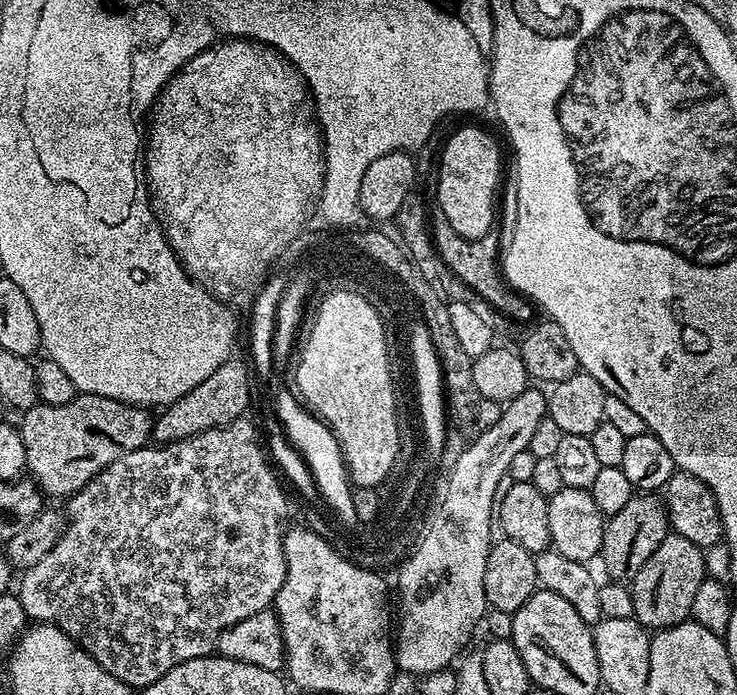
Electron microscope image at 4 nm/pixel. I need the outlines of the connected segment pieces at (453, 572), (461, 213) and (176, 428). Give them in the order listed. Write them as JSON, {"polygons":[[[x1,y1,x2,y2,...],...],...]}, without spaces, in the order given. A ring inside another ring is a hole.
{"polygons":[[[529,386,525,392,518,394,513,400,509,400,503,405,498,422,494,422,494,426,485,428,479,433,480,437,457,458,456,465,452,468,452,473,447,474,446,498,438,503,438,507,436,508,438,510,433,514,432,521,428,524,428,529,426,529,425,532,423,529,422,535,419,537,414,550,408,553,406,559,398,568,398,571,400,570,400,616,398,612,398,627,394,632,394,647,396,649,396,667,401,673,413,672,416,678,423,678,431,675,433,672,443,672,449,667,450,664,448,663,450,663,452,659,455,661,457,657,473,643,472,635,475,634,476,627,478,627,479,624,481,627,482,621,486,616,486,609,488,608,488,599,484,593,484,579,486,578,486,558,488,557,488,551,492,549,494,543,492,528,494,532,494,509,498,504,498,493,501,491,502,485,508,476,510,462,517,454,528,451,530,437,534,435,534,426,538,426,538,422,544,415,546,415,545,393,543,391,540,393,539,390,536,389,536,386]],[[460,128,438,152,438,170,440,177,436,180,436,200,438,211,446,214,446,222,462,234,462,238,482,238,493,231,492,223,496,220,496,191,500,188,500,148,488,132,480,128]],[[230,358,206,382,198,382,190,394,178,398,173,404,167,405,163,409,161,416,155,417,152,425,151,439,156,444,169,444,178,442,182,438,190,438,202,434,206,430,221,428,227,424,233,424,235,420,241,419,248,408,248,399,252,392,248,389,248,372,242,365,236,361,236,358]]]}

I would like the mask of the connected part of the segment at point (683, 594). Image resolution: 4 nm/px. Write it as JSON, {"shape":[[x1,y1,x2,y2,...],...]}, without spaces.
{"shape":[[670,534,642,562,642,570,630,582,634,598,634,619,649,630,672,628,676,624,685,623,691,617,694,598,698,594,698,586,706,579,704,572,705,549,694,546,694,542,681,536]]}

